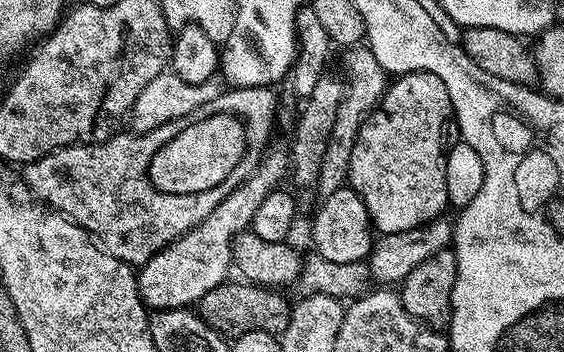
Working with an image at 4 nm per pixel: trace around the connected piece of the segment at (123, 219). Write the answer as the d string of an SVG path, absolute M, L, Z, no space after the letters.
M262 86L224 89L216 98L209 100L209 104L201 104L201 108L189 112L189 116L161 124L161 128L134 136L116 133L106 142L63 146L60 150L49 152L36 162L26 163L21 177L38 201L67 215L117 260L138 268L150 262L158 250L201 224L201 220L205 220L205 216L209 216L209 212L213 212L213 208L217 208L217 204L221 204L221 200L225 200L225 196L229 196L229 192L233 192L233 188L240 186L255 170L249 168L245 176L237 172L231 180L223 182L223 188L207 194L171 194L161 186L155 186L153 180L147 182L147 162L151 156L157 154L171 136L179 136L181 128L189 122L195 122L223 106L239 106L235 114L235 118L239 118L237 124L249 120L247 114L261 114L261 122L273 122L271 109L275 106L275 98L271 93L270 89Z

